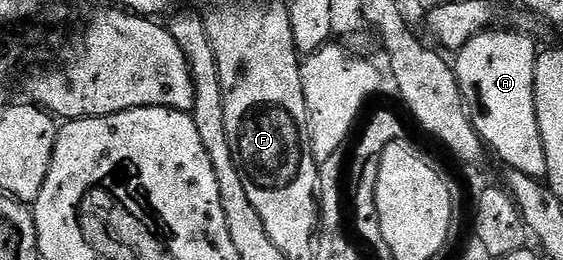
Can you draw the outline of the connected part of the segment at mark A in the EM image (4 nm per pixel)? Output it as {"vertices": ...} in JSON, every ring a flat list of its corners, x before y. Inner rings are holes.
{"vertices":[[496,27,487,33,479,33,466,47,456,54,454,68,464,107,468,110,470,123,476,128,476,134,489,150,492,149,505,162,507,168,522,171,522,175,543,178,547,174,546,151,542,143,542,135,538,127,536,114,536,58,538,48,527,33,509,31,504,27]]}

